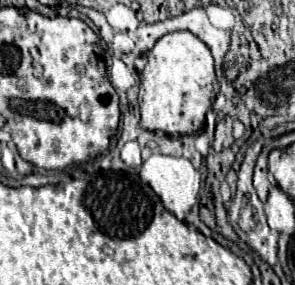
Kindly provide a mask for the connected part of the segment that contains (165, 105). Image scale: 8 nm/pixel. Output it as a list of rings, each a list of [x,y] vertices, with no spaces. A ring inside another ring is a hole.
[[[176,31],[160,37],[156,45],[146,53],[146,67],[142,71],[142,81],[140,81],[140,93],[138,93],[138,103],[140,103],[140,127],[148,131],[164,131],[168,135],[190,135],[202,129],[206,121],[206,113],[212,107],[214,101],[214,81],[216,81],[214,59],[206,43],[202,43],[196,35],[188,31]]]

